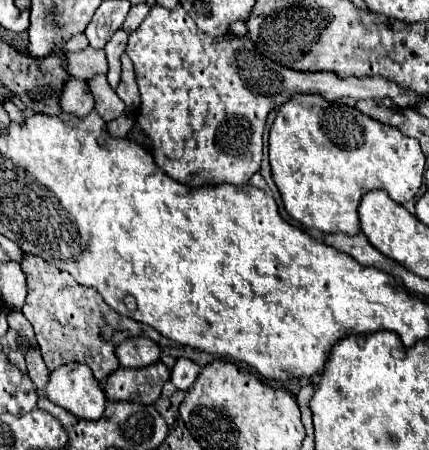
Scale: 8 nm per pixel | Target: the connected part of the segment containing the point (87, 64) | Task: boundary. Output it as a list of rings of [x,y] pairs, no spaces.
[[[86,48],[82,52],[68,52],[64,50],[64,62],[68,68],[70,76],[88,80],[94,74],[106,74],[108,72],[108,60],[106,60],[106,52],[104,50],[94,50],[94,48]]]

